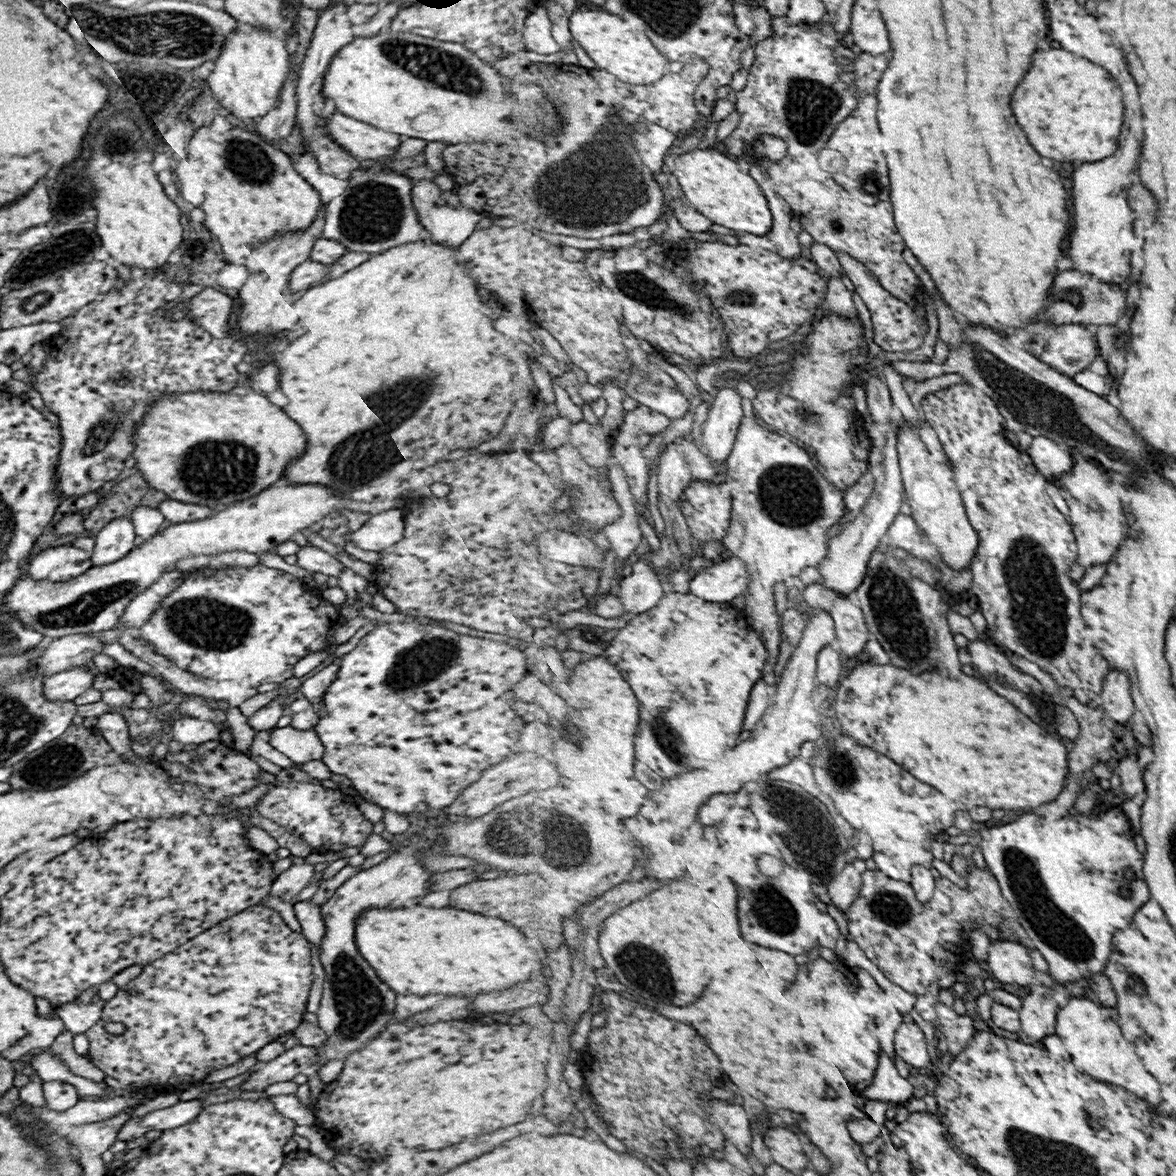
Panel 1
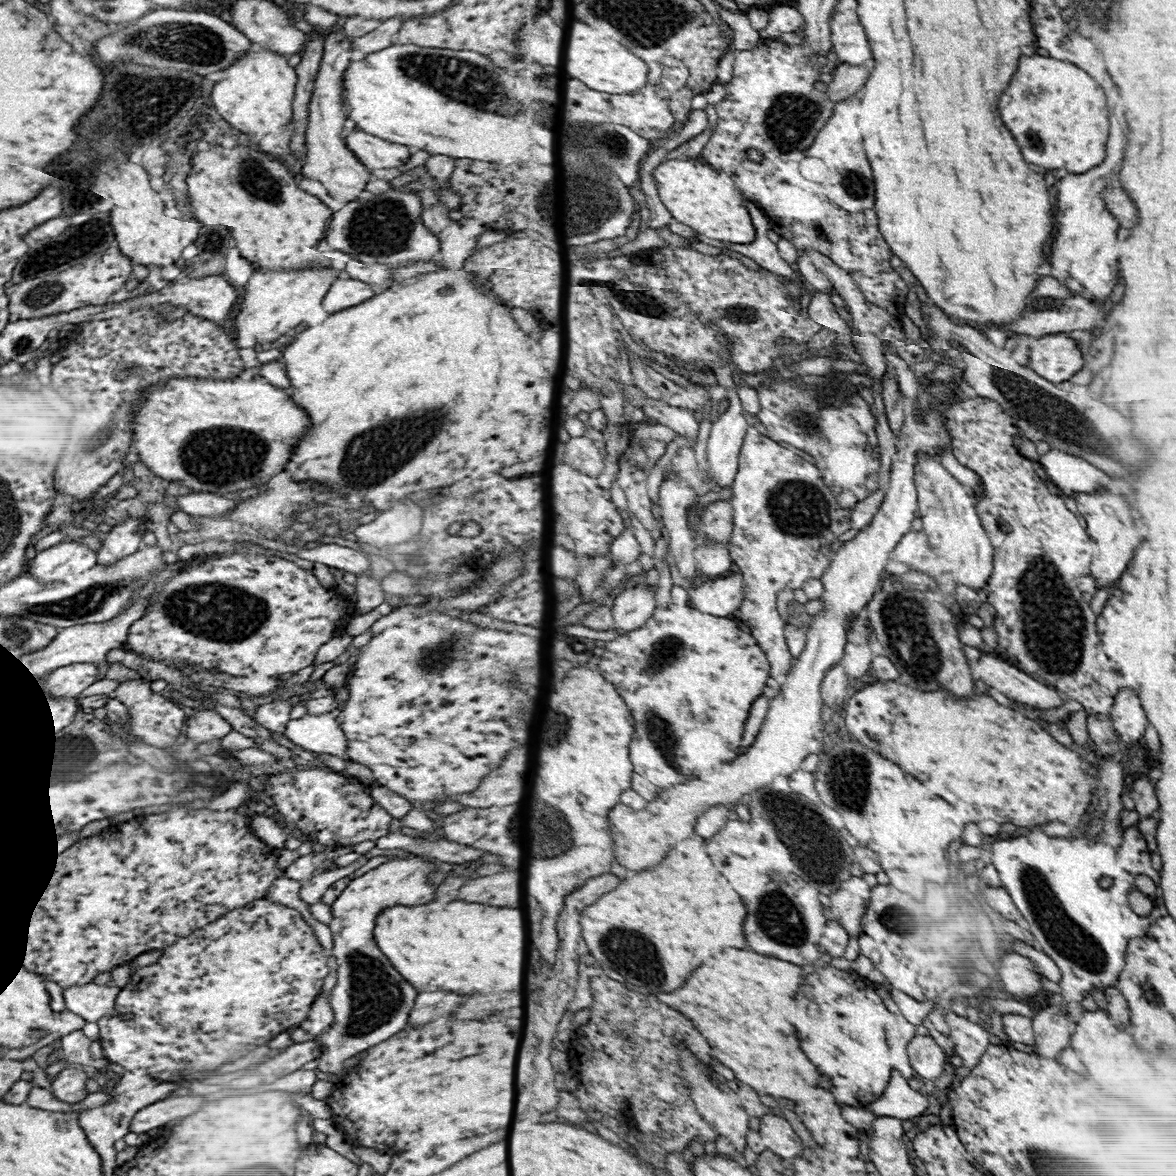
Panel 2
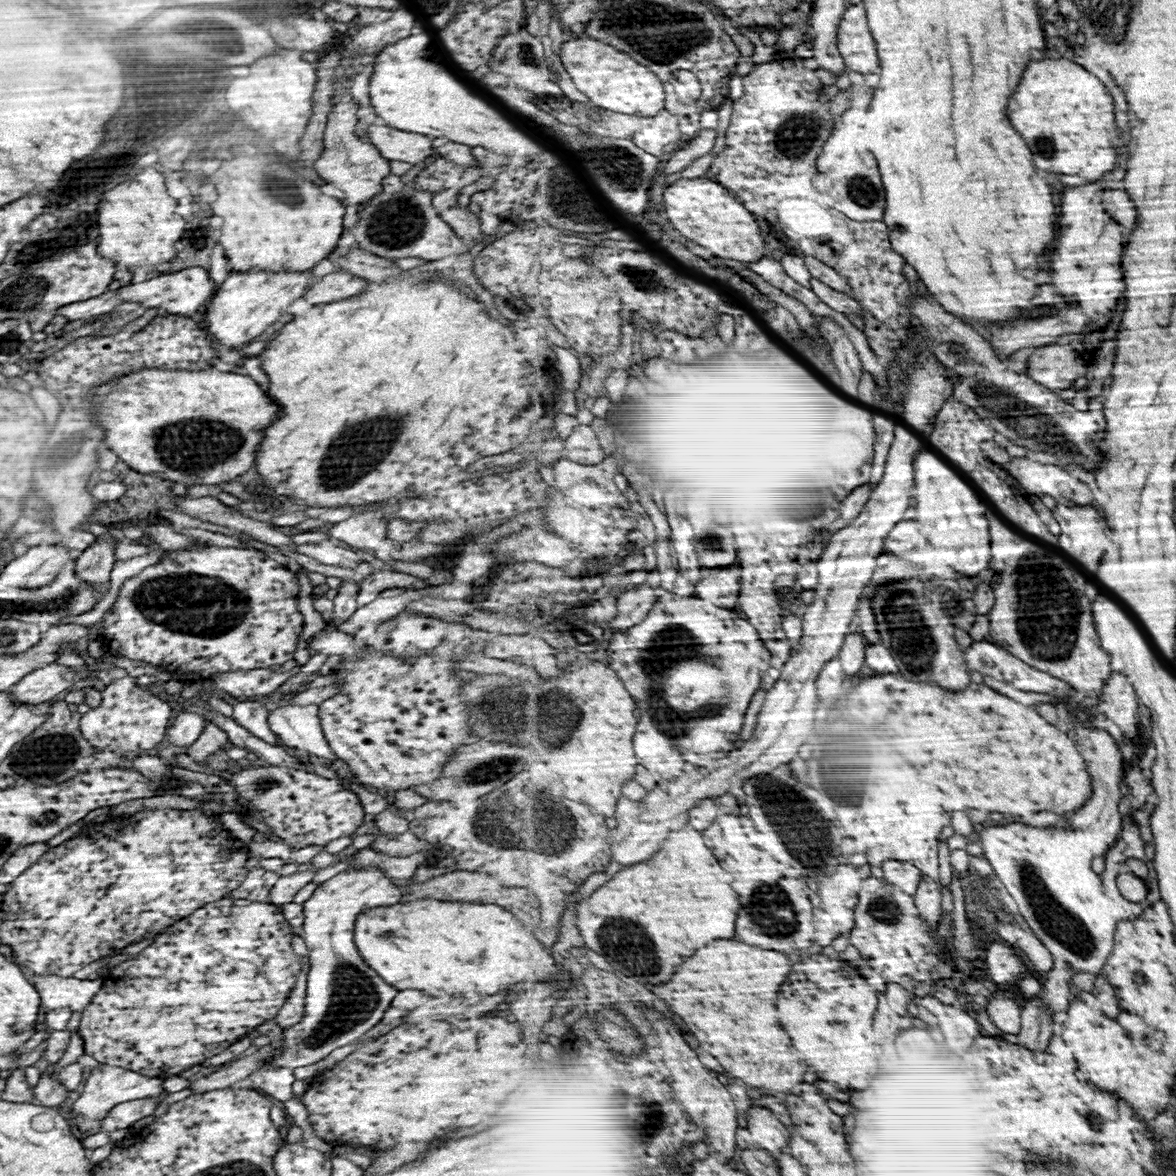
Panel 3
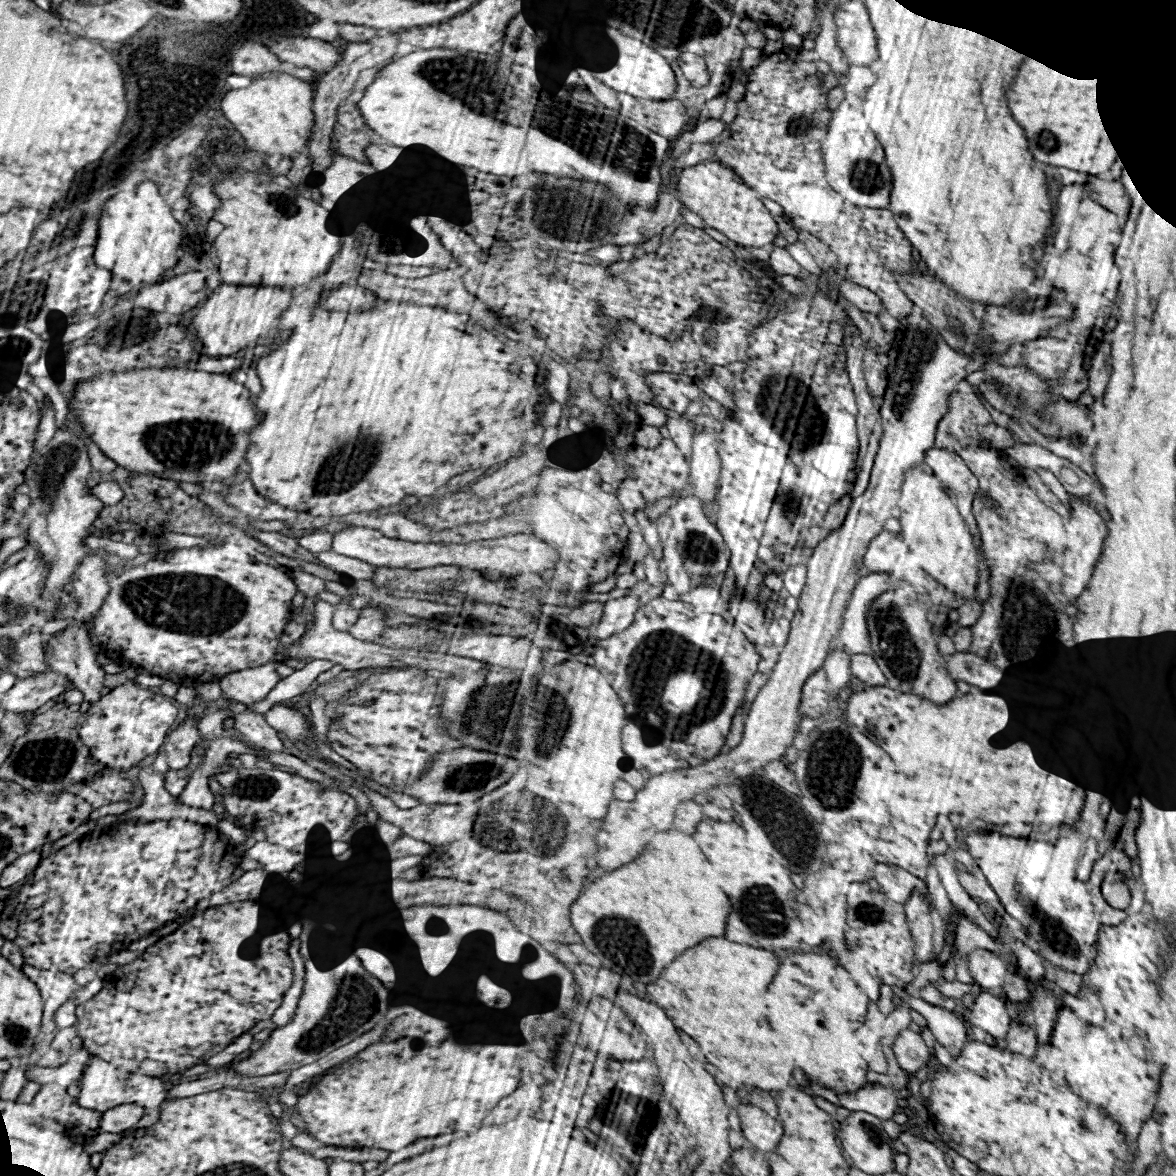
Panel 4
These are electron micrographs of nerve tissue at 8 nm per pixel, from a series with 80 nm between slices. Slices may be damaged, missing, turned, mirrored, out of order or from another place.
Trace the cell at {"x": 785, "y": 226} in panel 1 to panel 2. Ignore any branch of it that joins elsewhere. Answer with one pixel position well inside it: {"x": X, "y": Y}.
{"x": 765, "y": 252}

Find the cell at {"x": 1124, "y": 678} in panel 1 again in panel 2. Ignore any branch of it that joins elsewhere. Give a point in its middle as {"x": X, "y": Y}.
{"x": 1129, "y": 716}

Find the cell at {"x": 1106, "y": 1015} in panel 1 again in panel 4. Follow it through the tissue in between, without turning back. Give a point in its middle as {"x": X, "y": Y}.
{"x": 1094, "y": 1067}

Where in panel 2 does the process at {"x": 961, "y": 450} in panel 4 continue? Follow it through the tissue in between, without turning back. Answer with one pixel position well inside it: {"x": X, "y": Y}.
{"x": 1046, "y": 626}

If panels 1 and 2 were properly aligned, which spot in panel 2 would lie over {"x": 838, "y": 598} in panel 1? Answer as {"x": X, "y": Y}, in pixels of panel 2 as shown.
{"x": 852, "y": 613}

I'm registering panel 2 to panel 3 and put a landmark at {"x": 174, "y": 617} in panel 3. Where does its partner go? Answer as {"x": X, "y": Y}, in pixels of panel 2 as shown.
{"x": 193, "y": 621}

